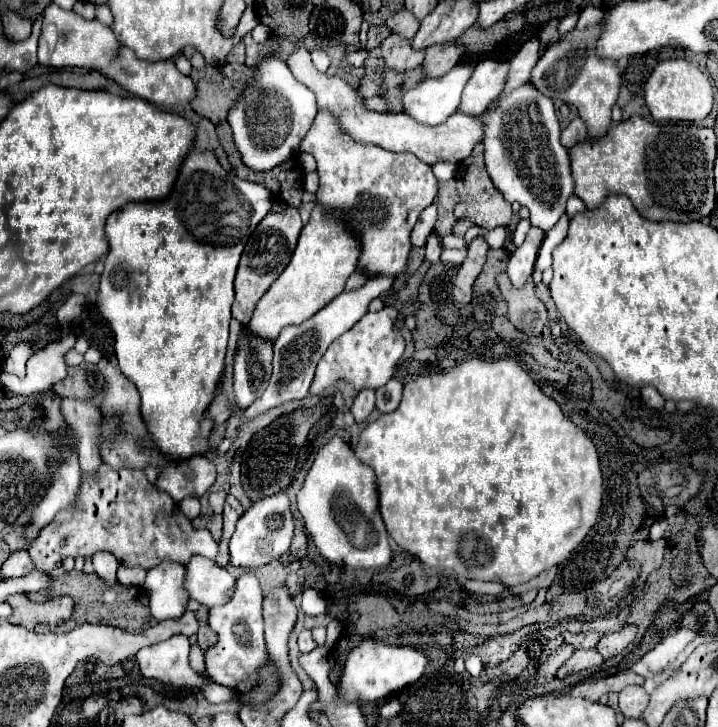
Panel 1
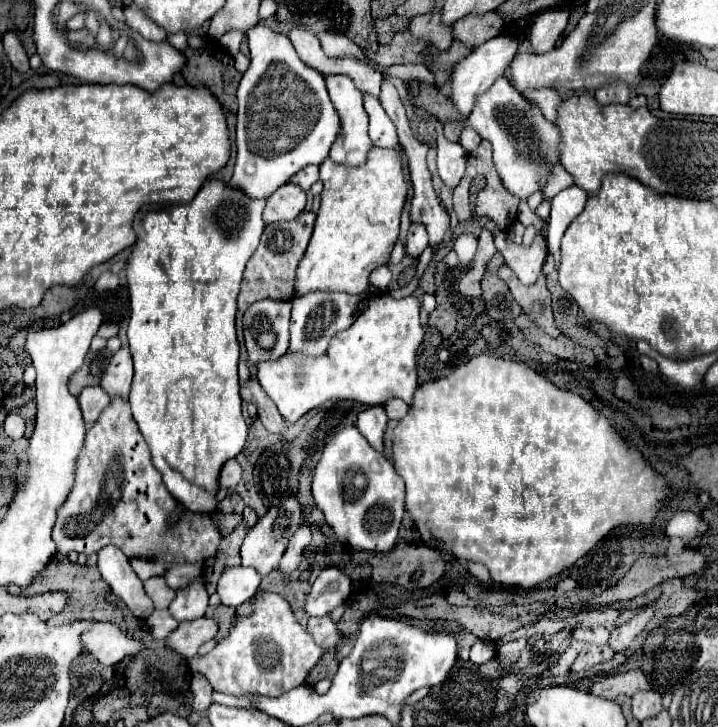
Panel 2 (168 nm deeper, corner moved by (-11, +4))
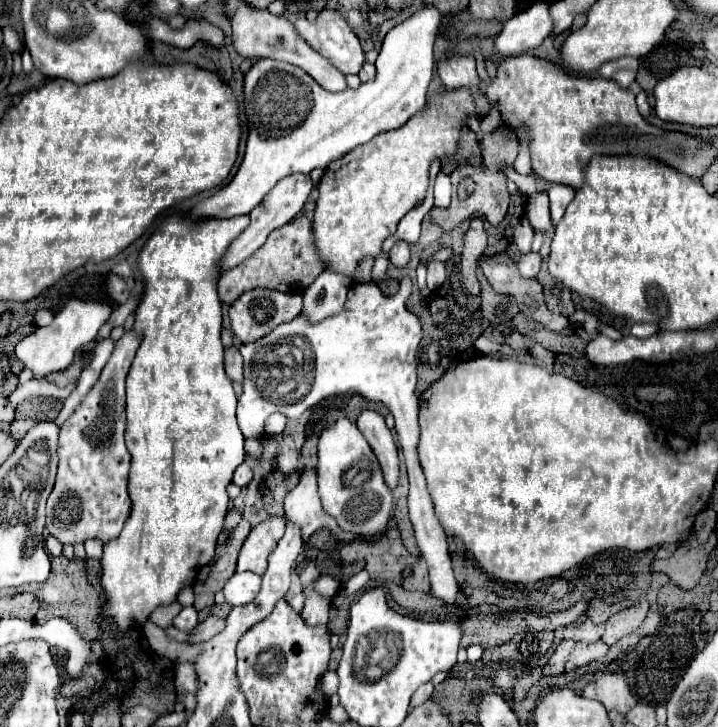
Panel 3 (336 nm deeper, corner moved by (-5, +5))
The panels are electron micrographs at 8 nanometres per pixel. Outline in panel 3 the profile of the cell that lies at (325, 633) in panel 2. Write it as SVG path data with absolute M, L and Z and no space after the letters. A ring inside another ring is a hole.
M311 583L307 587L303 587L303 593L307 595L307 601L305 601L305 607L301 611L301 617L307 625L327 625L329 623L329 607L331 607L331 601L317 595L313 589L311 589Z

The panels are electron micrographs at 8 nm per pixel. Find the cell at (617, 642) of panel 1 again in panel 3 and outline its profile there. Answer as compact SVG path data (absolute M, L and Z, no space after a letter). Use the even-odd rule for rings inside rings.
M643 601L639 605L633 605L629 609L623 609L619 611L617 615L613 615L607 625L605 625L605 633L603 633L603 641L607 645L615 645L617 641L621 641L625 635L633 633L645 619L647 615L647 609L649 609L649 603Z

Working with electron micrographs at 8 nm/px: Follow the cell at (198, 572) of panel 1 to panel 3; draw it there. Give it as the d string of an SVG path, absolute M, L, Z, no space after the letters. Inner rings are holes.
M249 571L247 573L233 573L223 587L225 603L245 605L255 599L259 587L261 587L261 577L257 573L249 573Z

